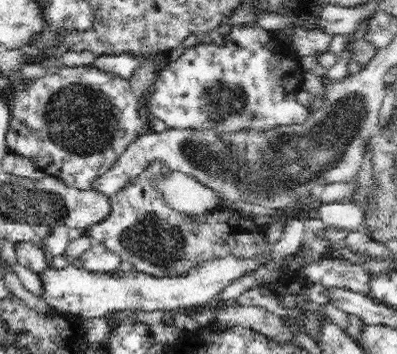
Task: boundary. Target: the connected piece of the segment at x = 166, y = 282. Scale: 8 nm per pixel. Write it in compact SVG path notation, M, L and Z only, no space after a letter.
M269 255L264 258L264 256L255 256L255 257L235 257L235 256L227 256L221 258L219 260L209 260L197 266L197 268L193 268L191 271L188 272L187 275L181 275L176 277L154 277L151 275L147 275L144 272L138 272L134 268L125 267L121 270L116 270L115 272L97 272L97 271L90 271L89 269L84 268L75 268L75 266L68 266L67 268L61 269L51 269L51 270L43 270L41 274L38 274L42 281L42 285L44 287L44 293L39 295L47 304L49 304L52 310L56 310L58 313L64 313L67 316L72 316L73 318L77 318L79 320L84 320L88 318L103 318L103 316L108 316L109 314L113 314L113 312L123 311L123 310L131 310L131 311L145 311L145 312L153 312L153 310L162 310L162 311L172 311L177 312L179 310L186 310L187 312L193 312L194 310L201 310L211 304L215 305L217 301L217 294L225 288L225 286L229 286L233 280L242 279L243 277L250 275L251 272L259 271L269 260Z

